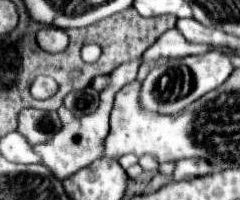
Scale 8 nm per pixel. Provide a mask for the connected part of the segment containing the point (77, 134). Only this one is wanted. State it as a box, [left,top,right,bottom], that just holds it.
[35,58,141,180]

